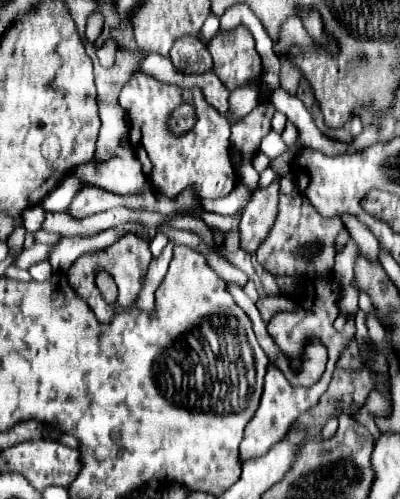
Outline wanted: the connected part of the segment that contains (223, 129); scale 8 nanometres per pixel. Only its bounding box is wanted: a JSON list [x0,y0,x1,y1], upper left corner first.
[120,71,236,198]

